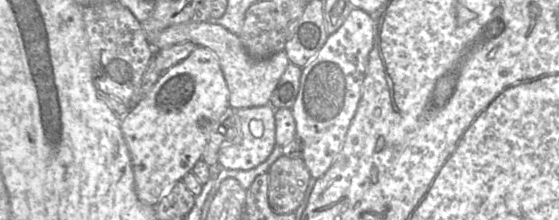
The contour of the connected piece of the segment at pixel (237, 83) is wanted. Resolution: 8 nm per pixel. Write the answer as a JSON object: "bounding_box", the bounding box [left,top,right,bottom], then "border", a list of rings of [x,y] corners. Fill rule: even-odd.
{"bounding_box":[150,21,290,109],"border":[[[190,21],[173,25],[160,32],[155,40],[150,40],[155,50],[166,49],[184,42],[192,42],[197,47],[207,48],[217,56],[230,91],[229,105],[233,109],[270,104],[271,95],[290,63],[285,50],[262,61],[253,59],[246,52],[237,35],[210,21],[201,23]]]}

